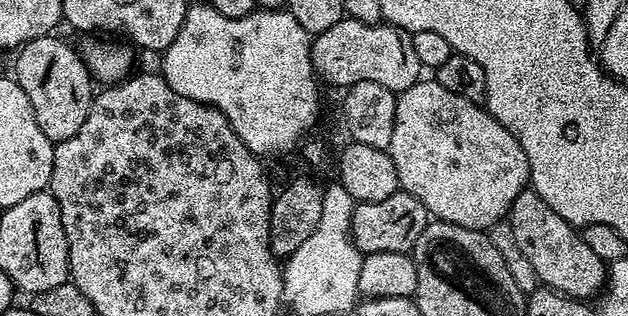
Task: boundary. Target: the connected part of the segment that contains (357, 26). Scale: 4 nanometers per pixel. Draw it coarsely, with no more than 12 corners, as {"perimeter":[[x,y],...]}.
{"perimeter":[[347,18],[312,36],[312,70],[340,90],[422,79],[414,42]]}

